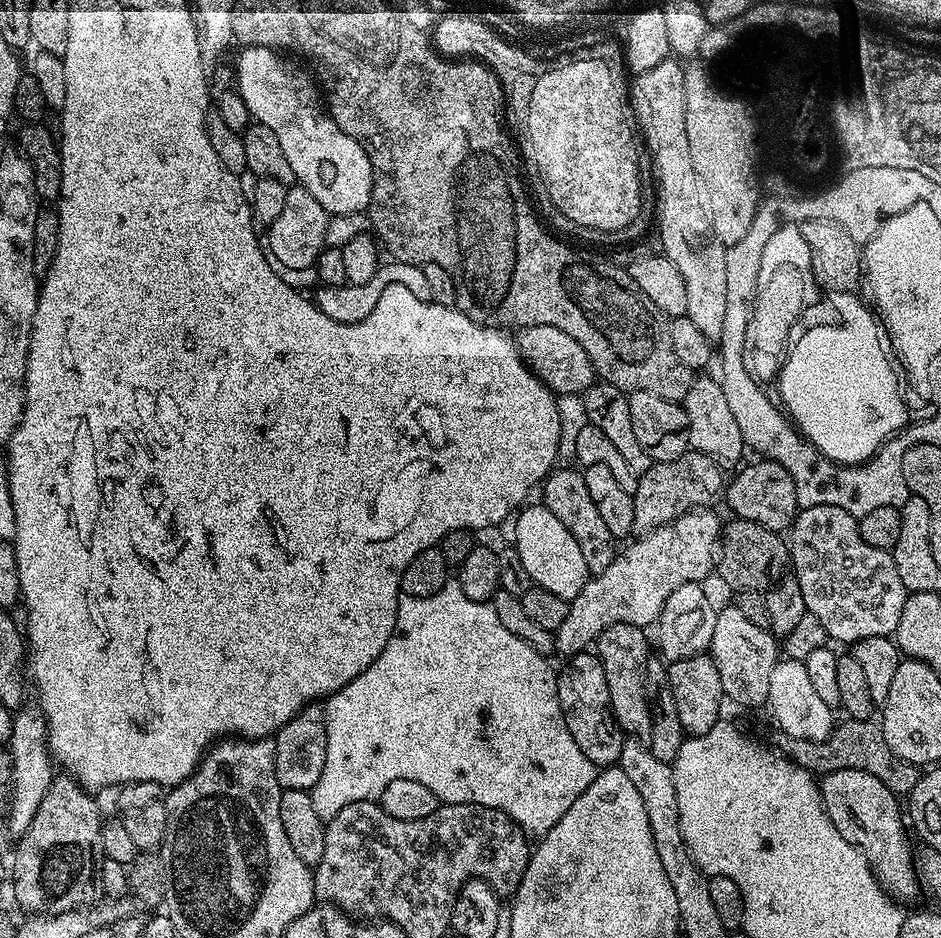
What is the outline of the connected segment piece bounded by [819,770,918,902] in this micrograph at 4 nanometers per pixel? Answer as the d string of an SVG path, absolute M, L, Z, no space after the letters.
M866 770L827 773L819 781L819 786L824 809L830 822L834 822L834 830L838 830L838 834L842 834L850 846L864 855L876 875L876 881L893 900L905 902L910 899L912 891L918 888L918 872L914 867L914 852L912 856L908 836L904 833L906 820L898 797Z

